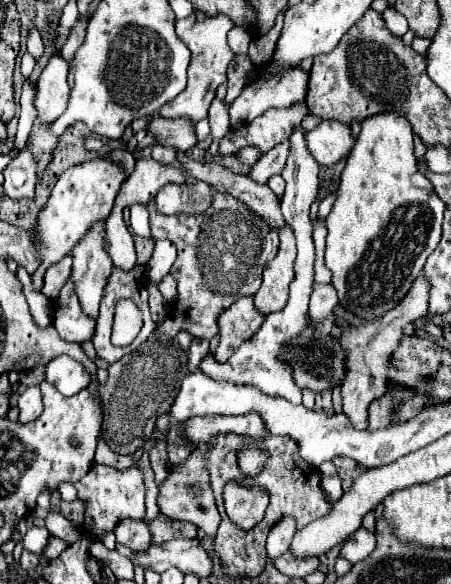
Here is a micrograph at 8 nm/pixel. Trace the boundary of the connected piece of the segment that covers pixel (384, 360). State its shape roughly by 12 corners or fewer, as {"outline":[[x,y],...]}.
{"outline":[[427,277],[375,323],[339,319],[343,415],[367,429],[403,327],[427,315]]}

